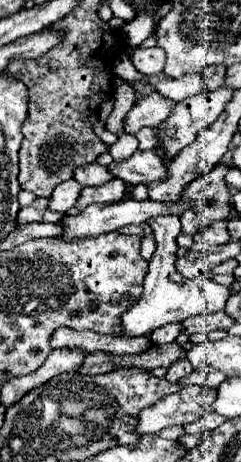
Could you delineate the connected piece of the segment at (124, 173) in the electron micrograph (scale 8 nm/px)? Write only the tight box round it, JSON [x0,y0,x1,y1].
[108,150,166,184]

